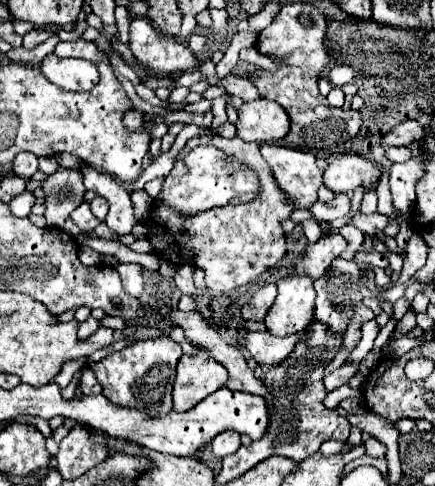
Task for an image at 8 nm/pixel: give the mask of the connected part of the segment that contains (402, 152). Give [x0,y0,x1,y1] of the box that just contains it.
[386,148,412,162]

